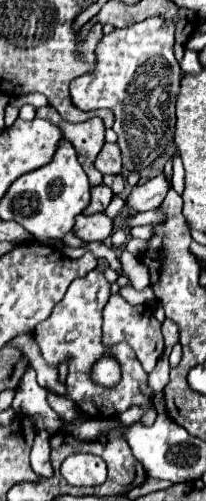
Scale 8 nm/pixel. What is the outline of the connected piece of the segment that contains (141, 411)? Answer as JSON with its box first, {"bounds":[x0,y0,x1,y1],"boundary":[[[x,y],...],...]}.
{"bounds":[115,406,153,425],"boundary":[[[132,406],[130,409],[121,413],[120,415],[116,416],[115,418],[118,419],[120,422],[124,423],[124,425],[130,425],[139,421],[141,417],[149,410],[153,409],[152,406]]]}

